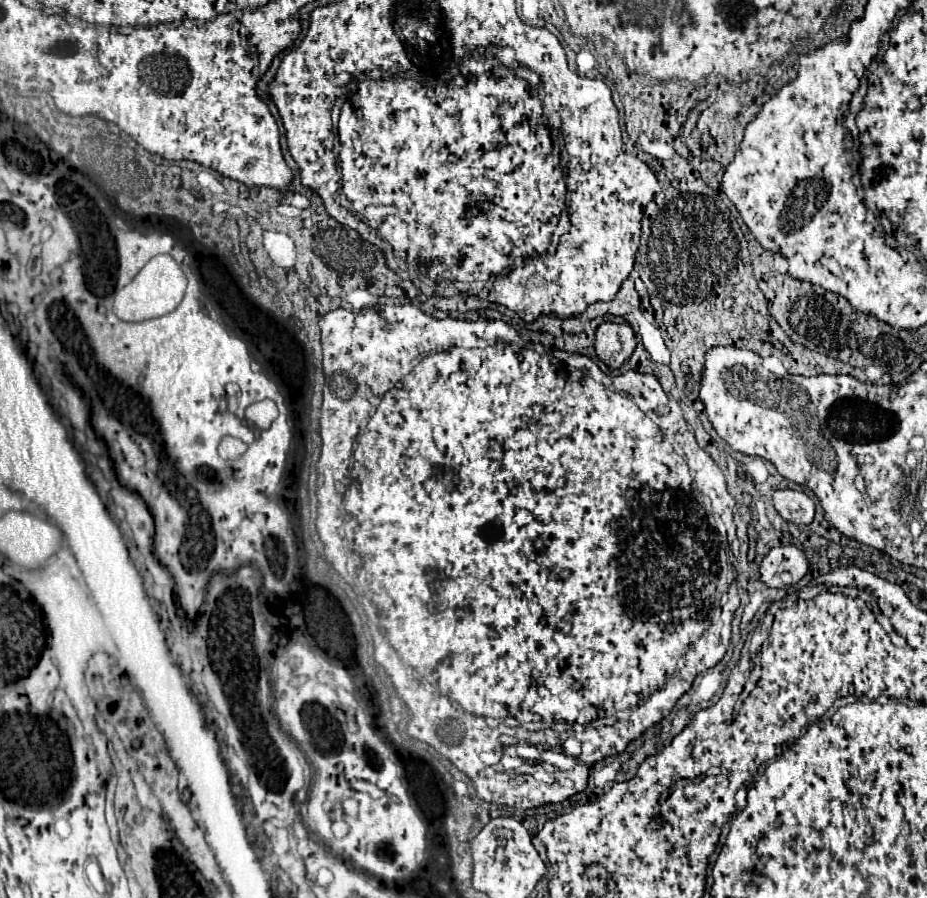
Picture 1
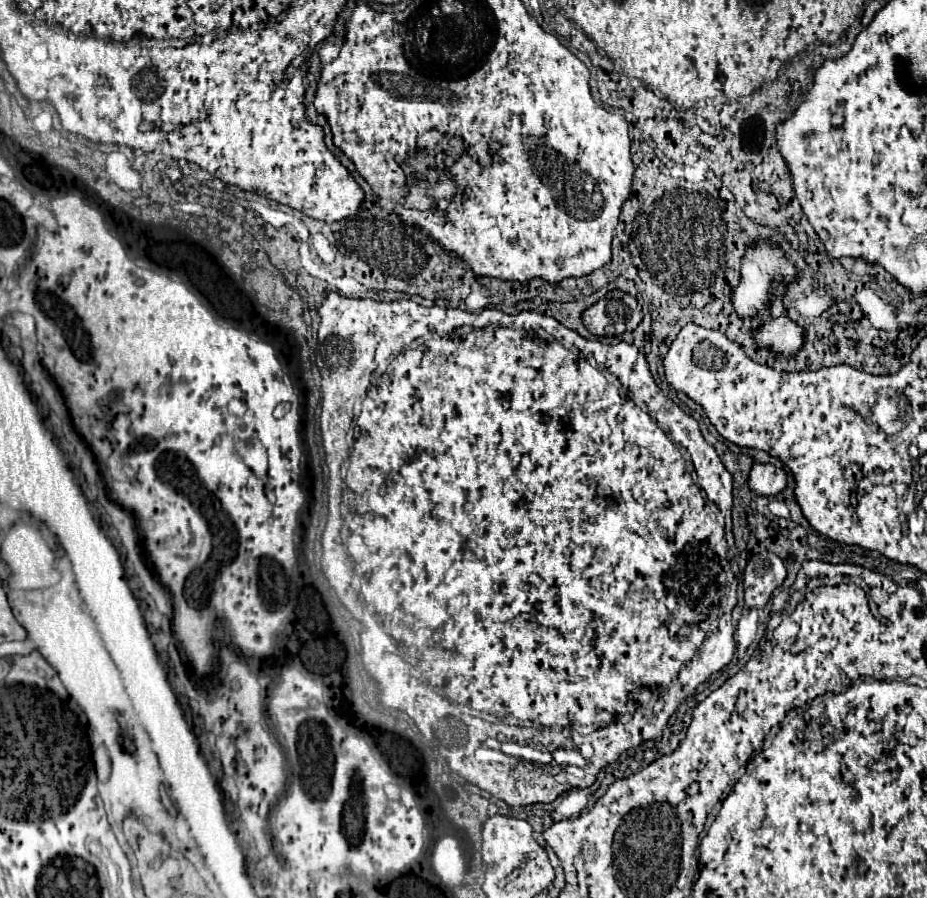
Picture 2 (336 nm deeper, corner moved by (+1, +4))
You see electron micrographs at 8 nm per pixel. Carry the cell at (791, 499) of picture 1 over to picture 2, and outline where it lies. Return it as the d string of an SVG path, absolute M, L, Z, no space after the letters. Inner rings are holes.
M754 463L748 475L748 487L756 495L772 497L786 487L786 473L782 467L774 467L772 463Z

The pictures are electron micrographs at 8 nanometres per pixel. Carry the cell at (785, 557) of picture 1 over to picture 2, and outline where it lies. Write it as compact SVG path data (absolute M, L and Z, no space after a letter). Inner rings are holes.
M774 553L754 555L744 569L744 603L748 609L762 609L776 587L786 579L786 567Z

